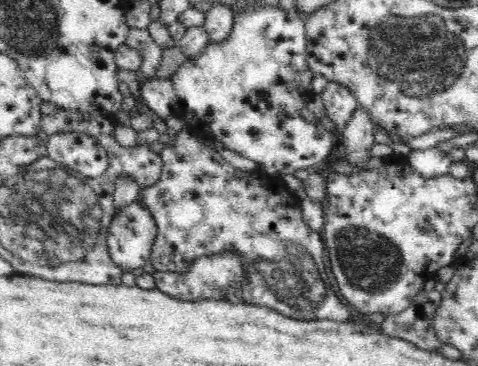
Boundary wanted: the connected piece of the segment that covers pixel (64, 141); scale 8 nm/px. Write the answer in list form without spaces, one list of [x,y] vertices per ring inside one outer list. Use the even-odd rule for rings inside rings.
[[[59,132],[48,137],[47,155],[80,178],[97,178],[106,172],[109,157],[94,138],[82,132]]]

